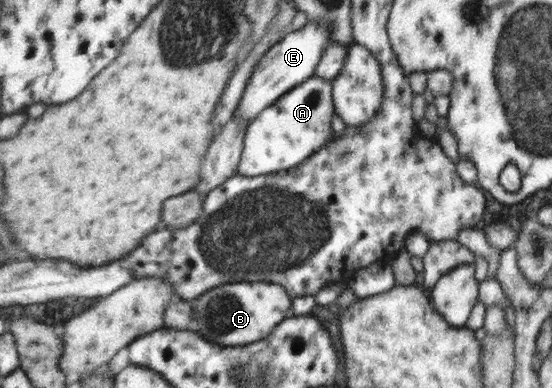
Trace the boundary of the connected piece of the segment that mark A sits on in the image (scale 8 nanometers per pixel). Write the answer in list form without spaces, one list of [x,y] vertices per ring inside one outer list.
[[[315,75],[307,77],[248,125],[238,174],[250,177],[273,174],[307,160],[332,139],[331,117],[334,113],[330,81]]]

